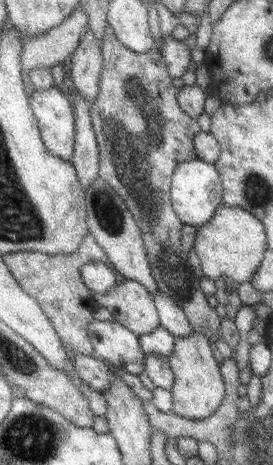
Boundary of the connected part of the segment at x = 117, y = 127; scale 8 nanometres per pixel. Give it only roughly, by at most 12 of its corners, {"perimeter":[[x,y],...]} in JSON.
{"perimeter":[[104,28],[89,118],[97,176],[140,229],[191,333],[221,318],[179,247],[170,177],[198,123],[152,48]]}

